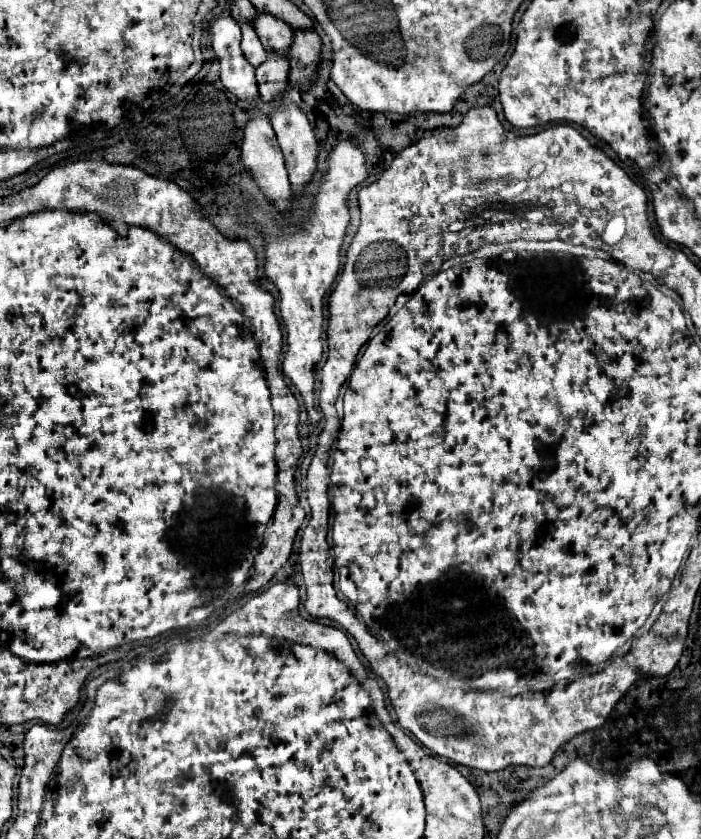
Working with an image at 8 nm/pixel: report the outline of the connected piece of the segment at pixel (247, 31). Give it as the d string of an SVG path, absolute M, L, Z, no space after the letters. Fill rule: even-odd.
M242 23L242 51L248 57L248 63L252 63L252 67L258 67L258 63L262 63L262 59L266 55L264 47L250 23Z

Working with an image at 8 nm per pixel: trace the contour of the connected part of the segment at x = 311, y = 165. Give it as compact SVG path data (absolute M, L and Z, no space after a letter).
M286 105L286 107L276 109L272 113L270 121L272 121L272 127L276 131L280 149L284 153L284 161L286 161L292 191L294 191L294 195L302 195L304 187L312 181L312 177L316 173L316 161L318 161L318 143L316 143L316 137L312 133L312 127L310 127L306 115L296 105Z

